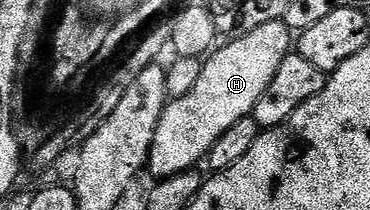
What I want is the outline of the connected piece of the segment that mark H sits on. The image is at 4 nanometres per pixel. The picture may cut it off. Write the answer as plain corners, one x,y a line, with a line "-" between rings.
273,20
220,48
205,57
196,86
188,94
173,97
163,110
148,161
148,172
154,178
191,171
209,157
216,138
232,122
240,122
240,118
253,113
260,94
268,90
268,82
272,82
276,70
280,70
280,62
291,51
292,30
282,20

